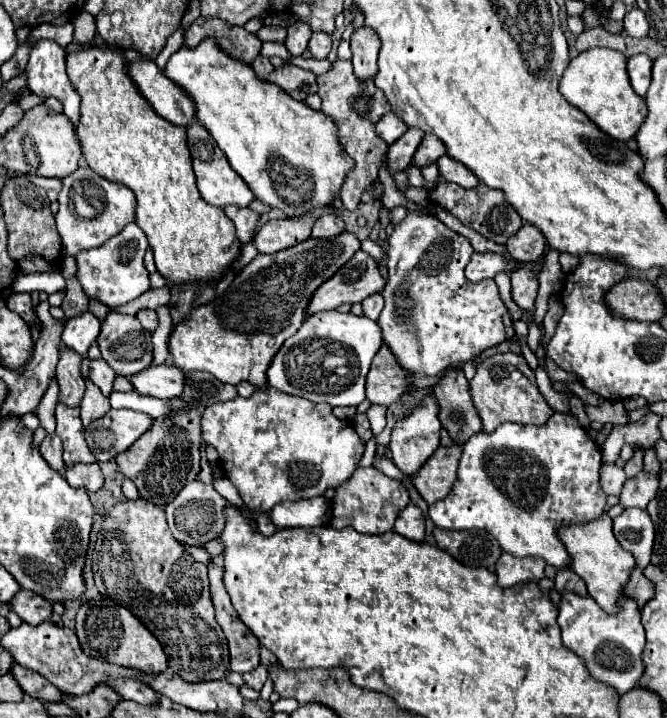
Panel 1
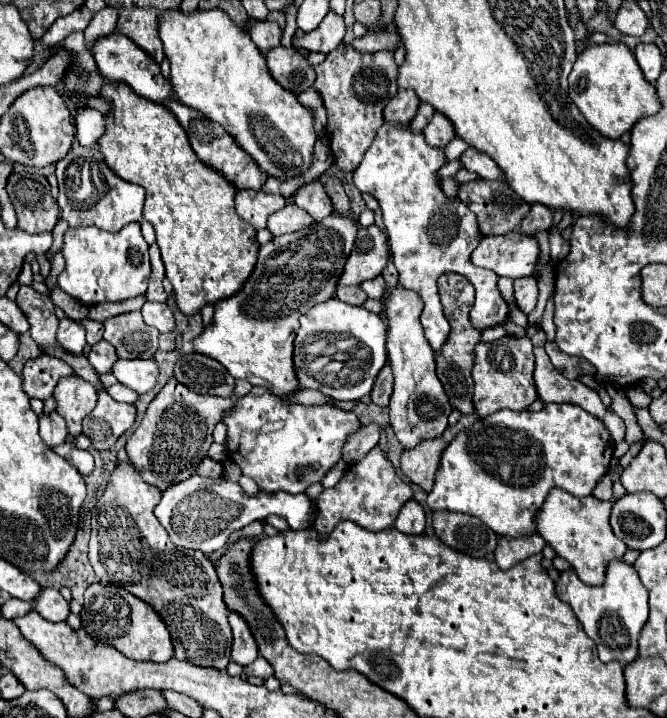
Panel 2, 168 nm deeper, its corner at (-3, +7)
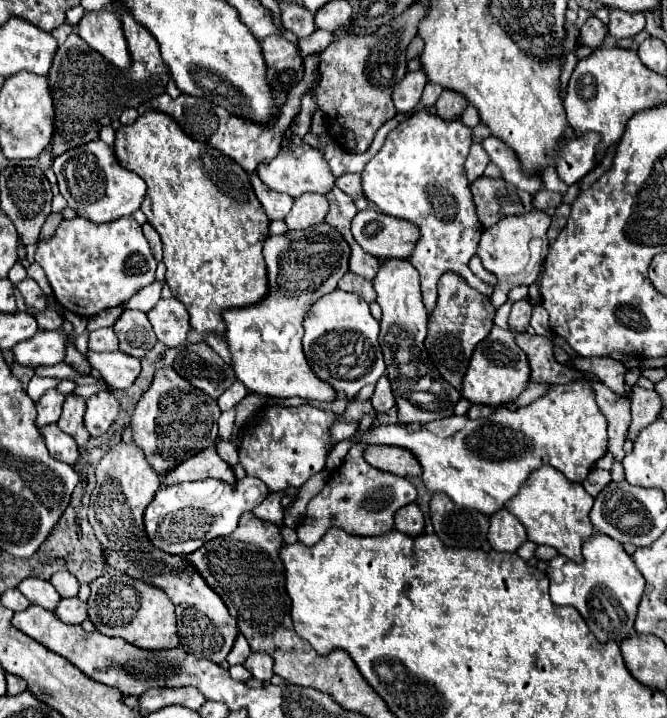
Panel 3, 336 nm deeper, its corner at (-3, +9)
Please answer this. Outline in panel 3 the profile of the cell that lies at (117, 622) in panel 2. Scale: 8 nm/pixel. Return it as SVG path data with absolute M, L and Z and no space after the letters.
M103 574L91 582L91 596L87 600L89 620L105 636L117 636L129 644L145 650L169 650L177 648L177 624L175 610L169 598L159 590L141 580L125 574Z

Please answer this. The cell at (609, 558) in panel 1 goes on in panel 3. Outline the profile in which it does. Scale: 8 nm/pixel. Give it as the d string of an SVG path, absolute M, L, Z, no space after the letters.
M541 466L539 470L535 470L527 484L519 490L519 494L507 504L507 510L515 514L525 526L531 542L553 546L555 550L559 550L559 554L575 562L581 562L583 542L597 534L595 526L589 522L591 508L593 498L585 492L585 488L577 482L569 482L553 466Z

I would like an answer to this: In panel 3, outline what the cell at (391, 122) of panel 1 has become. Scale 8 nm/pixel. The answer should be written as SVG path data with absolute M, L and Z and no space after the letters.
M421 70L409 72L395 88L393 88L393 104L397 112L411 112L423 94L423 88L427 84L427 78Z

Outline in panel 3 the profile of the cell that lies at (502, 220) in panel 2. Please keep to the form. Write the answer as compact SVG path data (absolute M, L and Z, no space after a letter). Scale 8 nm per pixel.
M481 176L471 184L471 192L483 228L497 224L501 218L519 216L533 210L531 196L515 186L509 186L509 182L501 178L493 180Z

